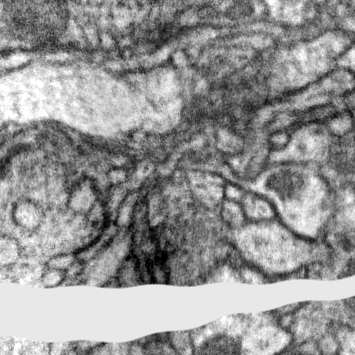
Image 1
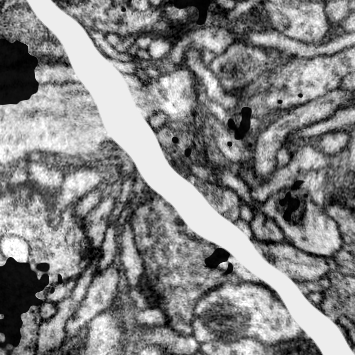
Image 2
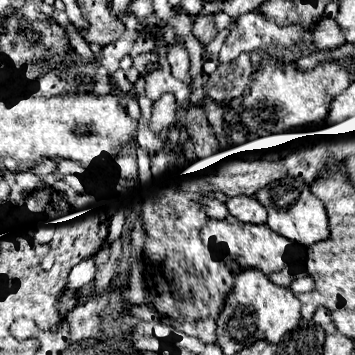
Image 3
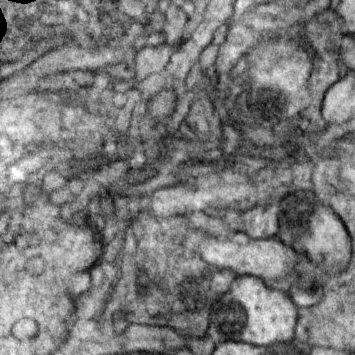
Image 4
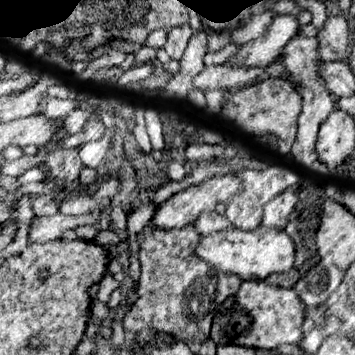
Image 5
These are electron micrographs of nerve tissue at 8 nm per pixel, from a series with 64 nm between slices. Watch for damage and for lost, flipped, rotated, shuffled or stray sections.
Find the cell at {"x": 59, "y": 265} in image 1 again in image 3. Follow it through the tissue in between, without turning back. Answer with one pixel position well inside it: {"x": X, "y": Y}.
{"x": 83, "y": 274}

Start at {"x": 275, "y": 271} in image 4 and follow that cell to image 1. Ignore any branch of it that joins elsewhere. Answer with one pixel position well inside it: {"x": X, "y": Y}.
{"x": 275, "y": 249}

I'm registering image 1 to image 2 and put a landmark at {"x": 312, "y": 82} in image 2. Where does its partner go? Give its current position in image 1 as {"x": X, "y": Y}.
{"x": 298, "y": 68}

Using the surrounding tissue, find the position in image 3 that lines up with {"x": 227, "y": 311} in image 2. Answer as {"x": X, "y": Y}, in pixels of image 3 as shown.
{"x": 242, "y": 316}

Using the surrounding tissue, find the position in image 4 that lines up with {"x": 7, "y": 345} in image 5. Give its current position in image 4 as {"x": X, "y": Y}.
{"x": 0, "y": 329}

